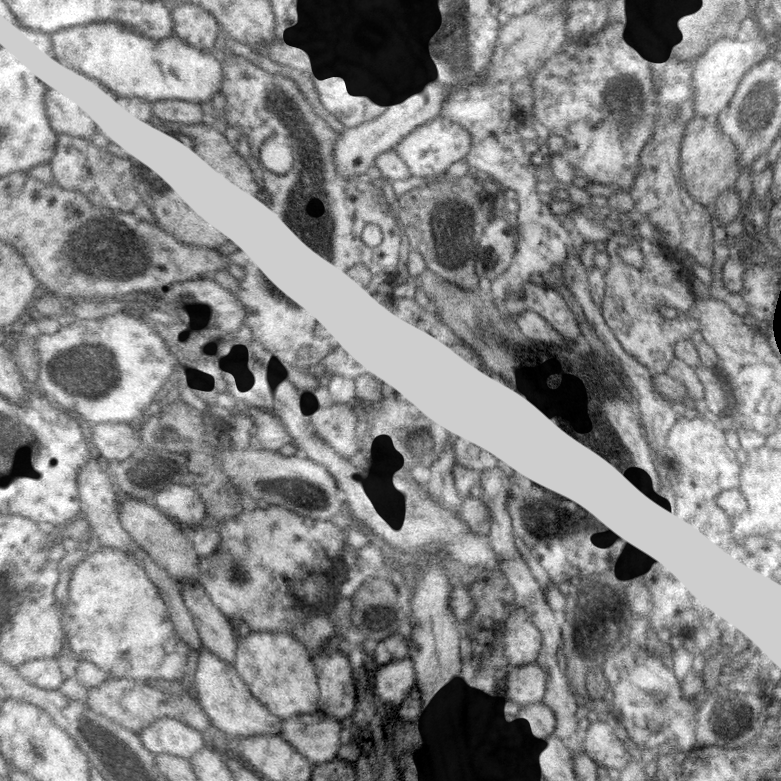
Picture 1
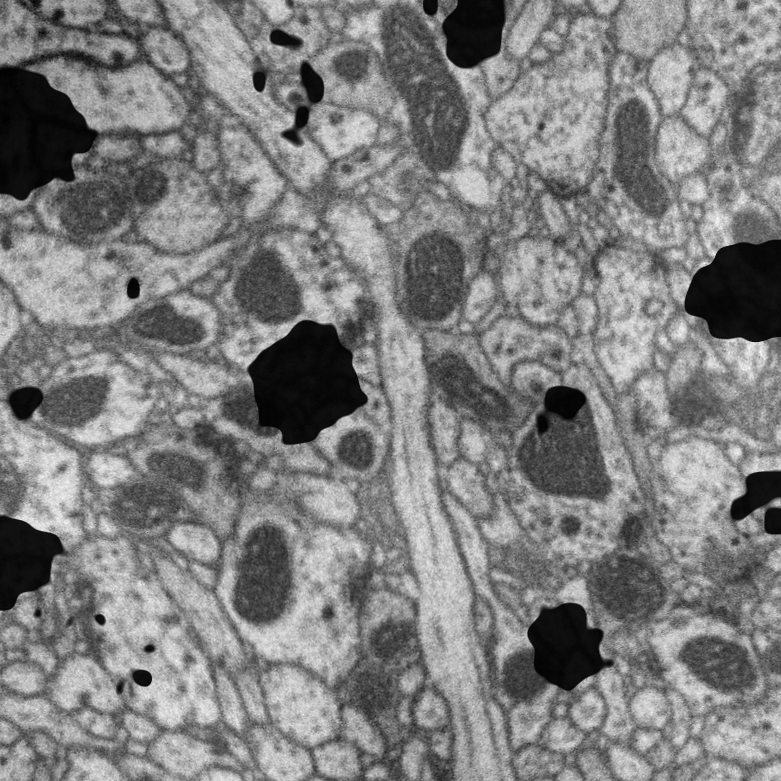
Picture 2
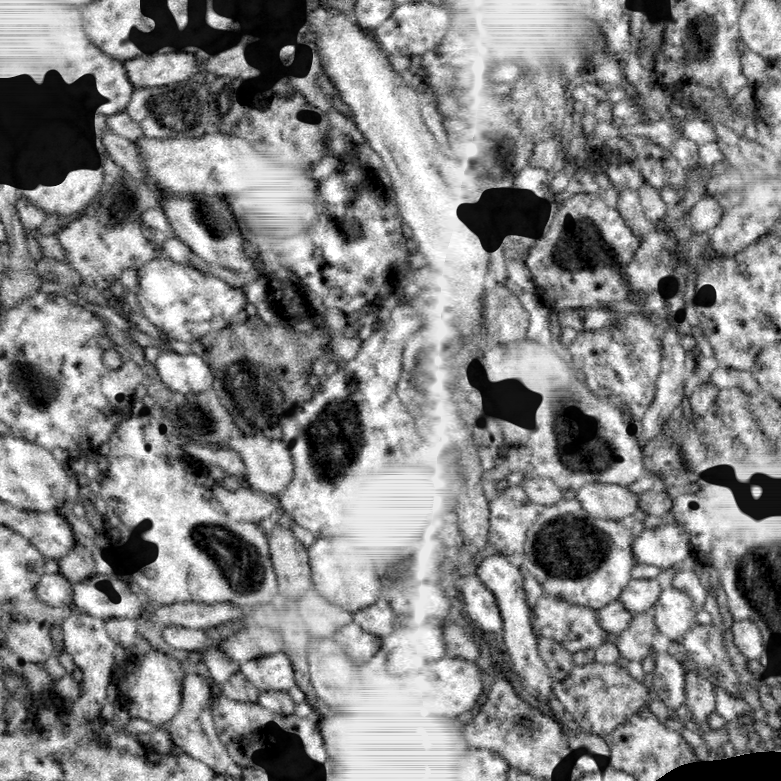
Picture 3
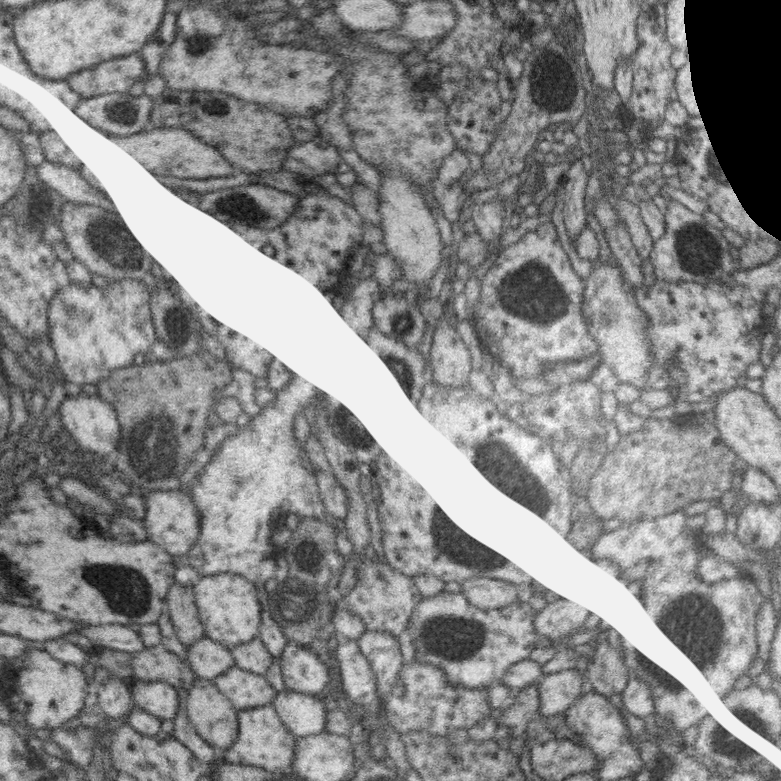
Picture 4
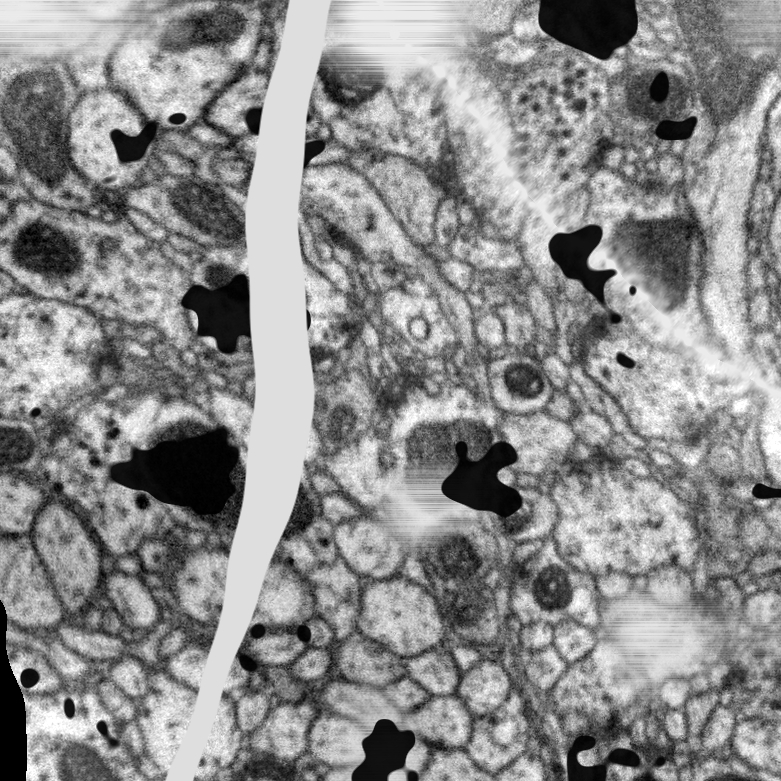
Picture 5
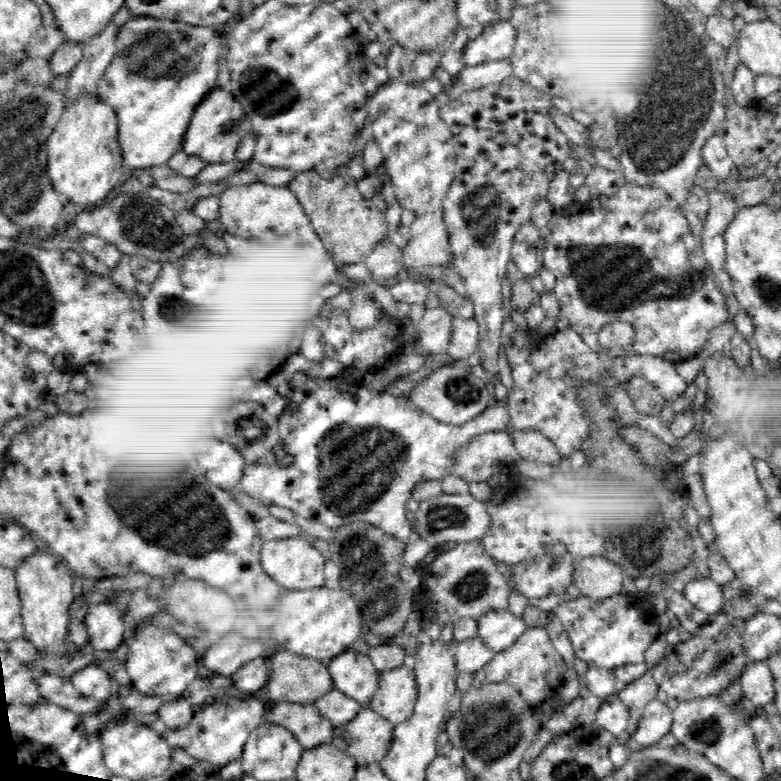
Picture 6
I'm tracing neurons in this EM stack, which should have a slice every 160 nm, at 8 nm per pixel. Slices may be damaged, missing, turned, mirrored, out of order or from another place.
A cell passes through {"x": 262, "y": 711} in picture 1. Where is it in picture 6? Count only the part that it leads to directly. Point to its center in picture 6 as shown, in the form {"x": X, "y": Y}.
{"x": 367, "y": 739}

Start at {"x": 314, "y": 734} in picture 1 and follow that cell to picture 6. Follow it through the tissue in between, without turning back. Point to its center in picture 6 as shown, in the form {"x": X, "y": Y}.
{"x": 354, "y": 675}

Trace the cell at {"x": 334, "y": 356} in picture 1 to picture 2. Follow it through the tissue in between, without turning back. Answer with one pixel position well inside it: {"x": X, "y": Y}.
{"x": 361, "y": 362}

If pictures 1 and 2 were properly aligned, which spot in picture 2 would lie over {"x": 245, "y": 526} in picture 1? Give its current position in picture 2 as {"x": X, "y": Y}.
{"x": 253, "y": 555}

